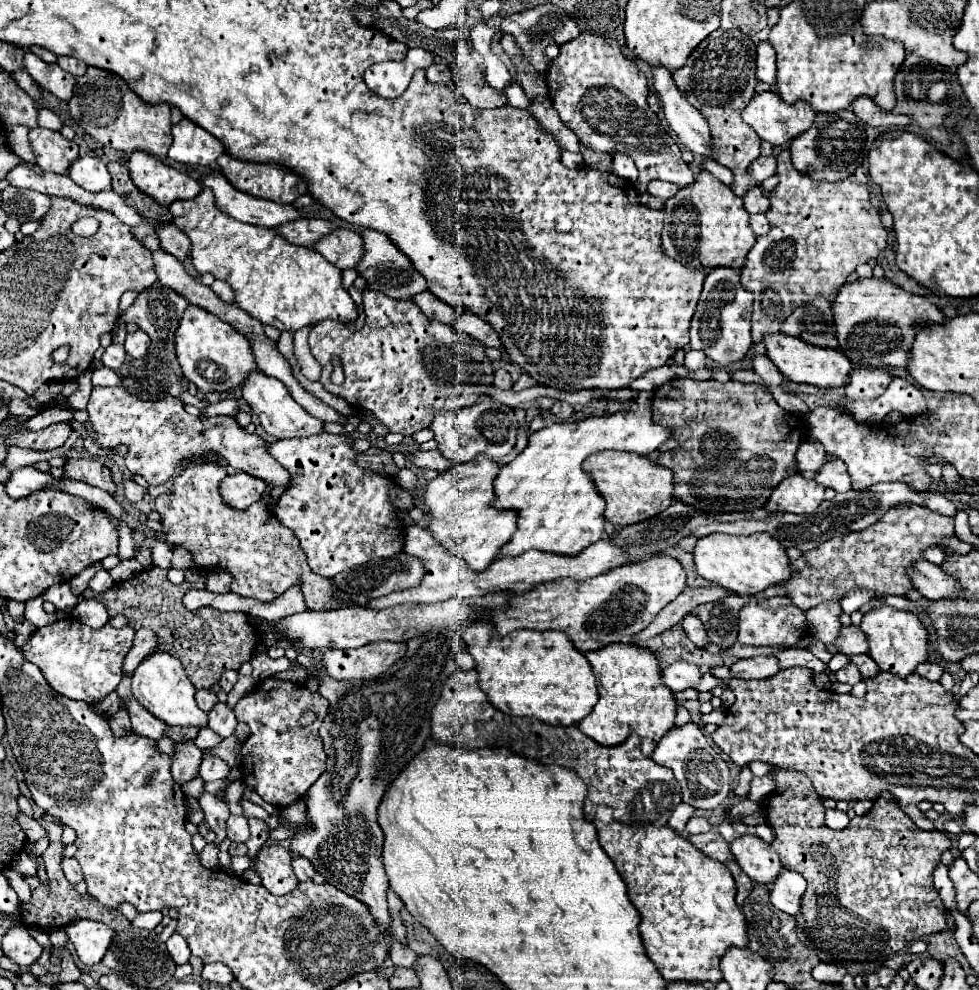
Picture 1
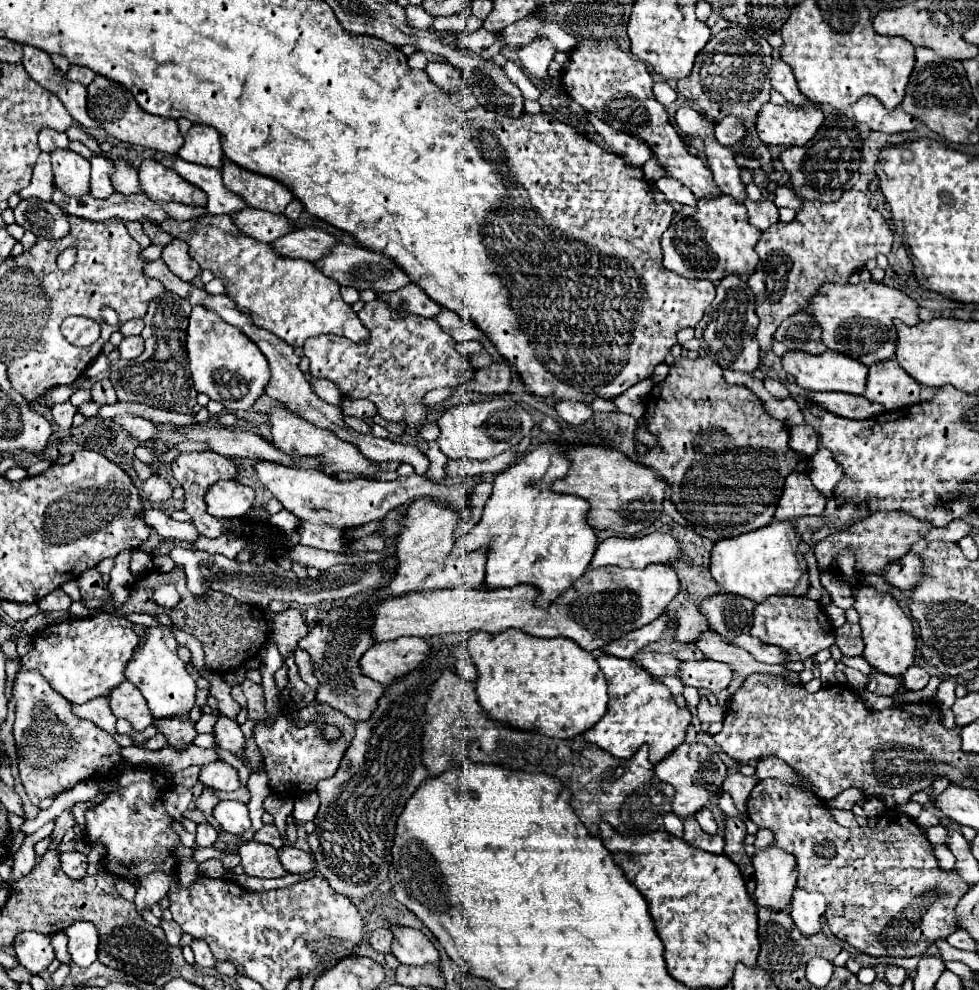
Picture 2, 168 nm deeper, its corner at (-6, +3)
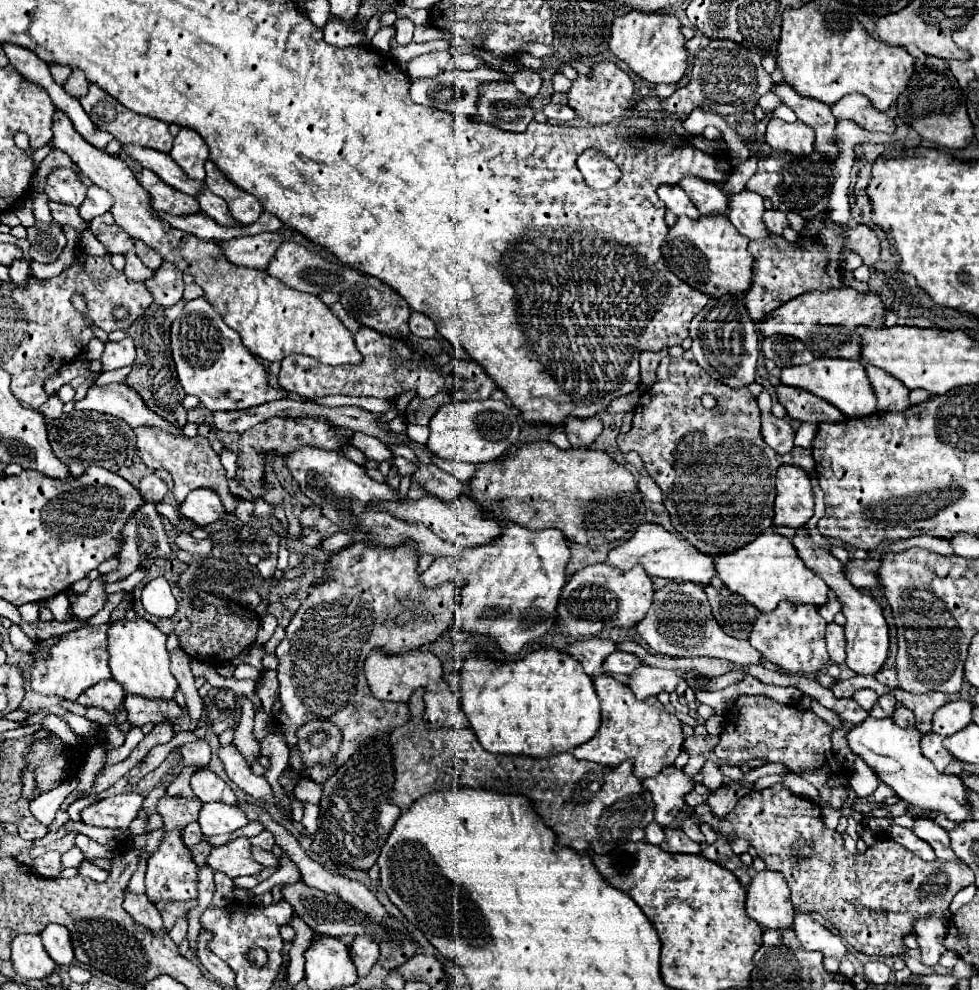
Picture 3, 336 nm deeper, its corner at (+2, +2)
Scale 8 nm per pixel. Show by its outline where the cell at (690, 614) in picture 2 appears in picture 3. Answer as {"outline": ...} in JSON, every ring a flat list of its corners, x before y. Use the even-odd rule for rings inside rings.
{"outline":[[671,581,661,589,655,589,653,605,647,611,645,619,637,625,637,633,657,655,669,655,669,657,705,655,705,657,729,659,739,665,753,665,761,661,761,653,757,653,757,649,753,649,749,641,739,641,721,631,711,613,703,587,695,583]]}

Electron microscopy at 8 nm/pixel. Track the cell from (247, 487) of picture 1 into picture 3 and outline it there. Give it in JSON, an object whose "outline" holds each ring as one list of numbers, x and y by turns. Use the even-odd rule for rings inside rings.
{"outline":[[197,489,185,497,185,501,179,505,179,513,195,525,205,527,221,519,221,515,225,515,225,509,221,499,213,491]]}

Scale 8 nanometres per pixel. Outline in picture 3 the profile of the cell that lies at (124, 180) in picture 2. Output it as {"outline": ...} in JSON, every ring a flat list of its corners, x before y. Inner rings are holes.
{"outline":[[59,109,53,113,53,145,65,151,93,185,103,187,113,195,113,219,129,237,141,239,179,271,195,277,195,283,203,289,203,299,209,301,223,321,227,321,227,325,241,335,241,341,249,353,269,363,281,361,293,353,315,357,317,361,333,367,361,363,361,353,355,349,351,331,331,313,325,303,321,303,317,295,293,291,275,277,269,277,265,271,231,265,215,241,199,241,197,237,191,237,161,221,152,209,149,194,137,183,125,161,89,145,75,131,69,117,65,117,65,113]]}

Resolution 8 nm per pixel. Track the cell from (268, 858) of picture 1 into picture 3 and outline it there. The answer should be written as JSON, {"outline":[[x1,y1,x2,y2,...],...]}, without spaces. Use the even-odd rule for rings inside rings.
{"outline":[[245,837,221,847,213,847,207,857,207,863,213,871,221,871,231,879,241,875,257,875,263,867,257,861,253,861,249,847,251,843]]}

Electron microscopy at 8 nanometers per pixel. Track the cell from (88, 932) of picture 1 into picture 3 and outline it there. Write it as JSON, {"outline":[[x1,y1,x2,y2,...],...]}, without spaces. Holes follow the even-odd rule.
{"outline":[[47,925,41,931,41,941,45,945,45,951,57,965,71,965,71,961,75,959,69,931,63,925]]}

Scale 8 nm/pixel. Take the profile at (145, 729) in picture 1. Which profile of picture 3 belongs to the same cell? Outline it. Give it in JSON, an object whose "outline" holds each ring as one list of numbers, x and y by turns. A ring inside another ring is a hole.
{"outline":[[105,679,89,687,85,693,81,693,81,697,77,697,77,703,93,705,93,707,113,713,119,705,123,705,123,697,125,697,123,687,117,685,117,681,113,679]]}

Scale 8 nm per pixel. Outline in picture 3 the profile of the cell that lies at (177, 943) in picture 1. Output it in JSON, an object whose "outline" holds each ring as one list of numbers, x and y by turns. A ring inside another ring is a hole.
{"outline":[[125,889,123,907,137,923,141,923,141,925,145,925,145,927,149,927,153,931,161,929,163,919,159,915,159,911,155,909,155,905,143,893,135,895,135,893,129,893,129,889]]}

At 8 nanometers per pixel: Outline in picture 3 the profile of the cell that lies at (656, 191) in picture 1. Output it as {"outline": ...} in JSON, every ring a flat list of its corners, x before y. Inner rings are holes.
{"outline":[[661,185,657,189,657,195,667,205,667,209,671,209,673,213,687,215,691,219,699,219,701,217,699,209,691,203,691,199,687,197,687,193,681,187,677,187,677,185]]}

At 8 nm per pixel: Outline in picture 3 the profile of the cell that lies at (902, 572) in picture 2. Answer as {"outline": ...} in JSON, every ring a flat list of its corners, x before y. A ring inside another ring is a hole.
{"outline":[[851,559,843,565,845,577,851,581,853,587,877,587,877,559]]}

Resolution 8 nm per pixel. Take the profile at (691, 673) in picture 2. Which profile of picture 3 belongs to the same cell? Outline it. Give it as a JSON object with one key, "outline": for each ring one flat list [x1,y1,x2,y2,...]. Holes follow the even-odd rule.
{"outline":[[641,667,629,673,627,687,633,691,637,699,647,699,651,695,659,695,661,691,671,693,683,679,677,677,675,671,657,669,657,667]]}

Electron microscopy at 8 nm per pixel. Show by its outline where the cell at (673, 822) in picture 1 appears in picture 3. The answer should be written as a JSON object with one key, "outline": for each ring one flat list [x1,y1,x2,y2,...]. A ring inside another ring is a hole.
{"outline":[[649,823,647,829,645,829,645,839,643,839,643,841,651,843,651,845,661,845,663,839,665,839,663,829,661,829,657,823]]}

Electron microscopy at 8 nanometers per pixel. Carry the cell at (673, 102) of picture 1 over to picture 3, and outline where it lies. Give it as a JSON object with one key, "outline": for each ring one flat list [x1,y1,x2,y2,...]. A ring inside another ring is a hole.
{"outline":[[741,191,737,195,729,195,727,217,737,227,737,231,751,241,771,235,763,225,763,211,763,197,759,197,757,193]]}

